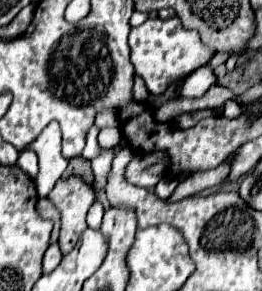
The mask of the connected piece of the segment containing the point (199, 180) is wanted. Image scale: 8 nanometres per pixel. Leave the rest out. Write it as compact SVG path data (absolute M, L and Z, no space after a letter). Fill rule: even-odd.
M223 163L219 165L217 169L211 169L211 171L197 171L193 173L191 177L187 177L185 181L179 183L179 187L175 189L175 193L169 197L169 201L179 201L183 197L189 197L189 195L197 195L205 189L211 189L219 183L223 183L223 179L229 175L231 163Z

